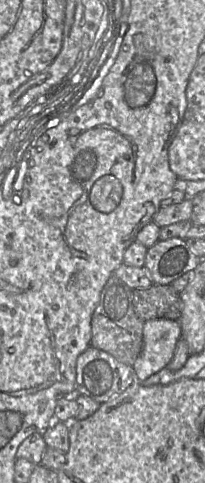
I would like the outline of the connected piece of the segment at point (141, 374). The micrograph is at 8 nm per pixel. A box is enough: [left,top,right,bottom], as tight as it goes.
[133,319,181,381]

